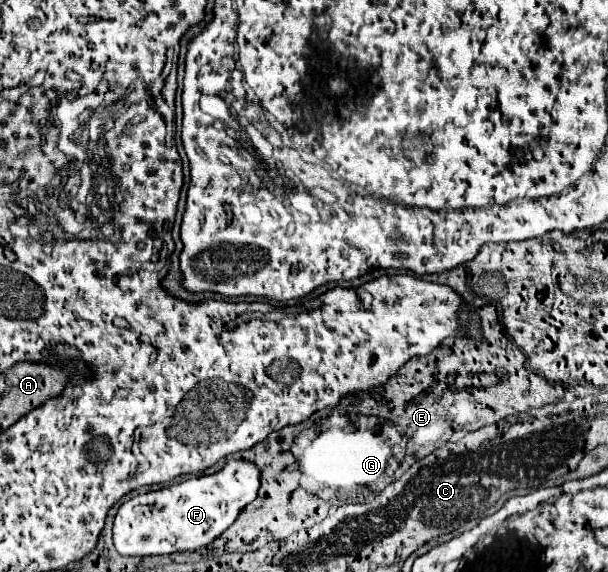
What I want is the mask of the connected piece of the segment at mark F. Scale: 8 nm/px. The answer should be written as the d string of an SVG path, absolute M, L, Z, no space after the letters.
M228 460L222 470L200 476L200 478L188 478L180 484L172 484L168 488L146 492L140 496L134 496L132 500L124 502L118 508L118 514L114 518L114 546L122 556L152 556L152 554L172 554L180 550L198 550L206 544L210 544L216 536L220 536L228 526L234 524L240 510L250 504L258 496L260 488L260 468L250 460Z

